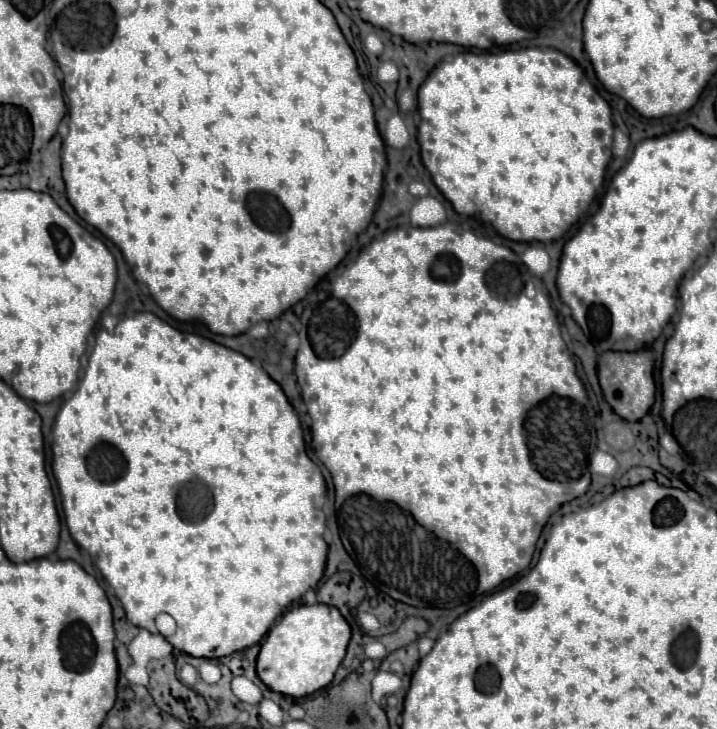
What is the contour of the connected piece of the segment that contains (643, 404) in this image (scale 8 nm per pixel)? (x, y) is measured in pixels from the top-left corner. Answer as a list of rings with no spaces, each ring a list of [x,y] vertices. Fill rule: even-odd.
[[[648,349],[636,353],[602,353],[598,357],[598,381],[608,405],[626,421],[638,421],[654,403],[656,385],[652,379],[652,359]]]

